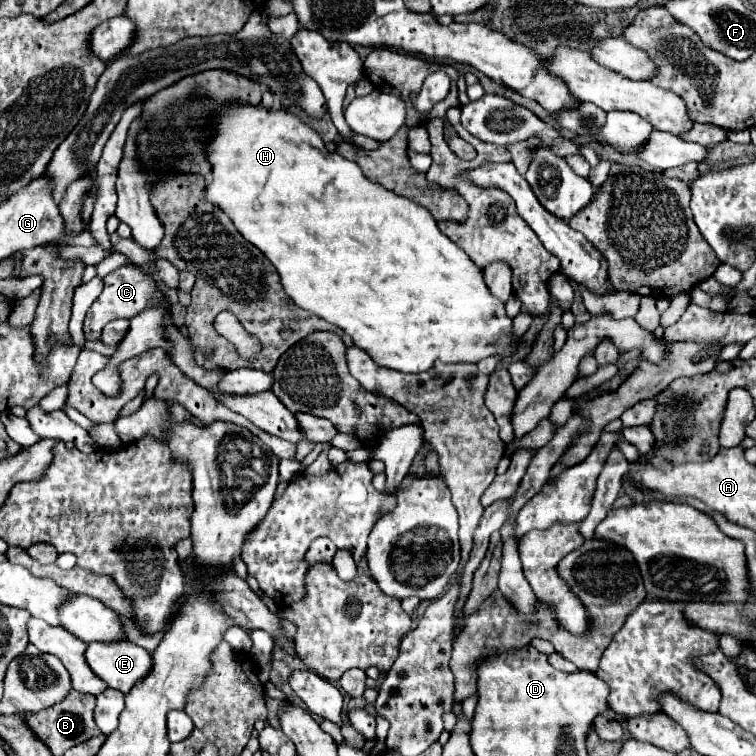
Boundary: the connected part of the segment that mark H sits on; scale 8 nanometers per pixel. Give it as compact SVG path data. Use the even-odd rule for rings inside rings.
M245 104L227 106L217 116L217 128L213 128L213 140L209 140L209 162L213 164L213 174L211 178L207 178L207 198L213 204L221 206L221 210L225 210L227 216L233 220L235 228L269 258L269 262L277 268L281 276L281 284L287 296L303 310L313 312L315 316L347 332L353 338L355 346L361 348L365 354L369 354L375 364L405 374L419 374L433 368L437 360L445 364L459 364L459 362L477 364L479 360L489 356L499 356L503 360L509 344L517 342L517 338L513 336L513 320L505 314L505 302L497 300L489 292L483 280L483 270L475 266L469 254L461 250L455 242L451 242L445 234L441 234L431 212L421 204L397 196L395 192L383 188L381 184L375 184L369 178L365 178L361 168L357 168L357 164L341 158L341 154L337 152L329 152L321 136L313 132L307 124L303 124L295 114L287 110L265 110L263 106L257 108L245 108ZM501 338L505 338L505 344L499 344Z

